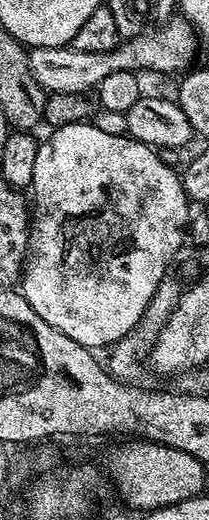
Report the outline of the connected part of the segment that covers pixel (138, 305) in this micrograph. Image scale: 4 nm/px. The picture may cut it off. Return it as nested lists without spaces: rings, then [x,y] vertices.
[[[93,121],[80,124],[68,124],[59,126],[49,131],[50,139],[43,141],[36,152],[36,172],[32,172],[30,186],[34,190],[34,202],[32,198],[32,217],[30,219],[30,242],[26,245],[26,260],[22,268],[20,279],[20,293],[36,308],[36,316],[40,320],[48,320],[52,328],[64,332],[64,336],[72,336],[76,344],[91,348],[109,348],[115,342],[126,337],[138,321],[144,316],[156,288],[167,277],[170,261],[178,254],[182,241],[186,238],[186,225],[190,222],[190,209],[192,203],[186,197],[182,187],[182,179],[179,171],[173,166],[164,164],[160,160],[157,149],[137,142],[126,134],[112,135],[100,131],[94,126]]]

